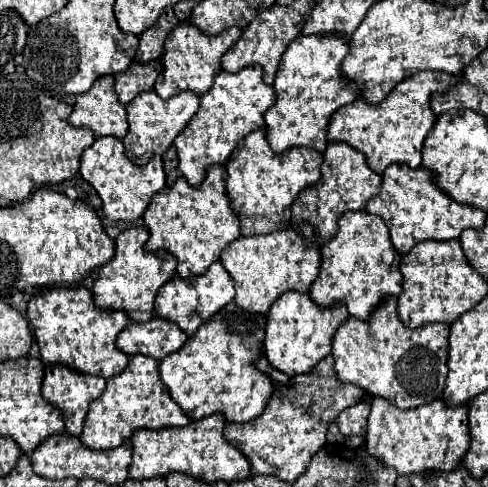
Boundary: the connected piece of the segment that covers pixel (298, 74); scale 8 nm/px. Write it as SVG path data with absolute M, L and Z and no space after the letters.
M300 35L288 45L280 61L274 81L276 103L266 111L266 131L272 151L290 147L310 147L320 153L328 145L328 123L336 109L354 103L362 93L356 81L348 81L342 73L342 61L350 53L350 45L342 35Z

